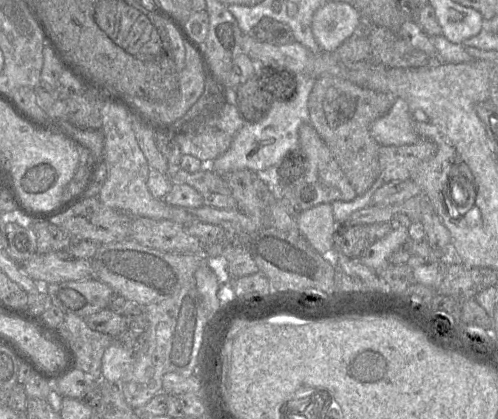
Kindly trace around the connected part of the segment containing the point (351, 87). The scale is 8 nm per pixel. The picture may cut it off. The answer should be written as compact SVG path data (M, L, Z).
M332 75L316 78L308 99L309 122L330 149L357 195L364 194L379 177L380 144L370 133L371 124L389 112L395 96L360 87Z

